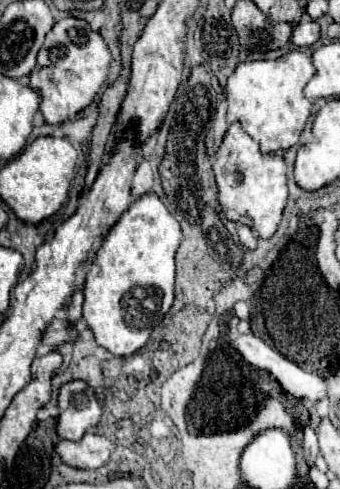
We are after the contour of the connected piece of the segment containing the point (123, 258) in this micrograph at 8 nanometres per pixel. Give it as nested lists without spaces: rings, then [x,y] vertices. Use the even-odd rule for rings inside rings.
[[[145,193],[133,201],[131,207],[113,225],[113,229],[103,235],[101,247],[83,285],[83,319],[93,331],[95,341],[113,355],[125,357],[139,351],[149,341],[153,327],[159,325],[165,313],[171,309],[175,287],[175,253],[181,239],[183,235],[179,223],[155,193]]]

